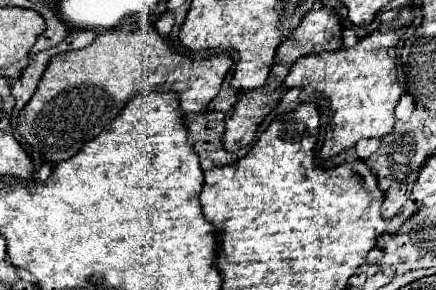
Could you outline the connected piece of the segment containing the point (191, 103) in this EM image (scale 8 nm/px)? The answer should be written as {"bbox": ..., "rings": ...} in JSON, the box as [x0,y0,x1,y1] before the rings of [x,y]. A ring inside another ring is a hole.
{"bbox":[19,31,233,163],"rings":[[[105,31],[85,49],[67,51],[49,61],[35,95],[21,109],[19,133],[45,161],[59,163],[95,139],[121,113],[127,101],[143,91],[171,89],[179,95],[185,115],[201,111],[219,93],[231,65],[233,59],[229,55],[183,55],[157,31]]]}

